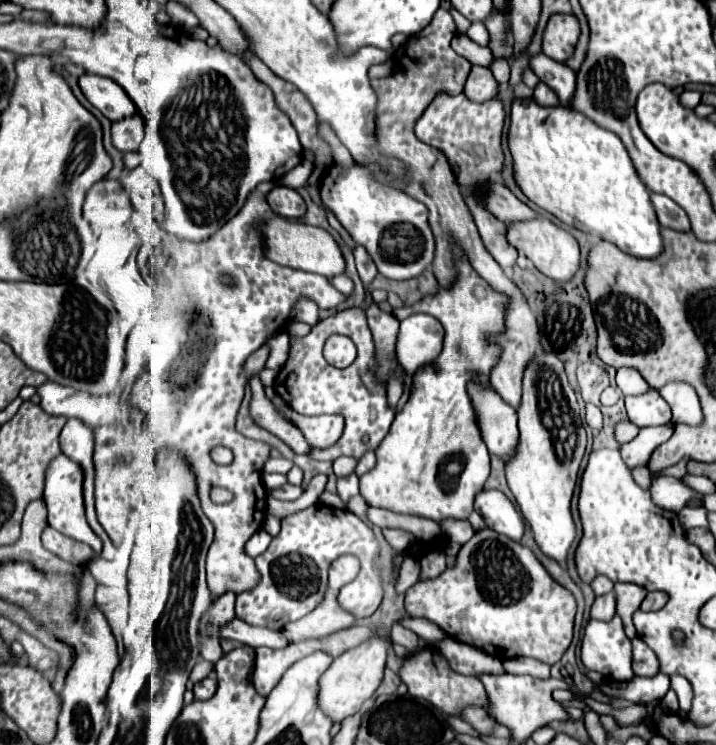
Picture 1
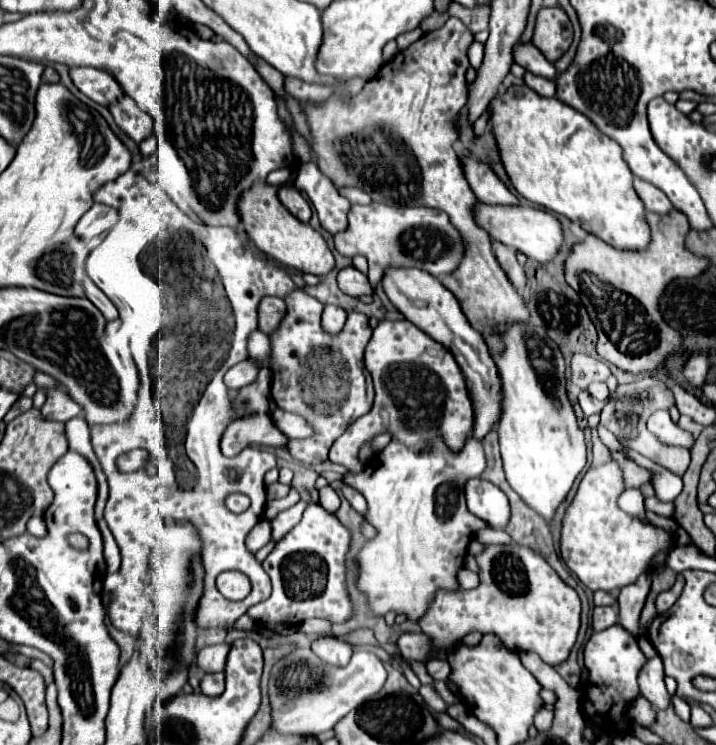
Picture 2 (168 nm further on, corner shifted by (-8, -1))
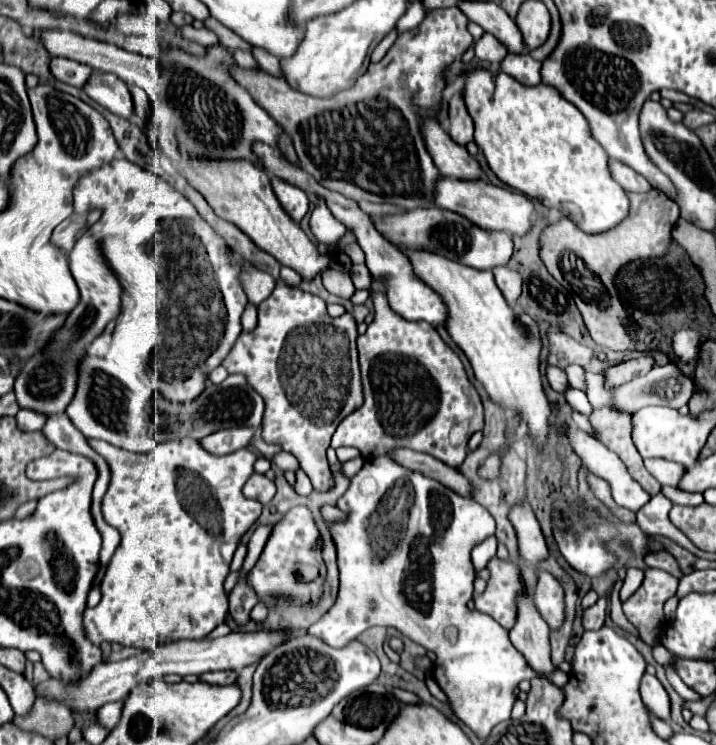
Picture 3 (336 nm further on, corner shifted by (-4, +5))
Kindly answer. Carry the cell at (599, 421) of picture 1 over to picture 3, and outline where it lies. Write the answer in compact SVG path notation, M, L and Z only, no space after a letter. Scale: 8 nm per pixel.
M548 366L546 376L548 376L548 382L552 384L552 388L554 388L556 392L560 392L560 394L568 392L570 384L568 384L568 376L564 376L564 370L554 368L554 366Z

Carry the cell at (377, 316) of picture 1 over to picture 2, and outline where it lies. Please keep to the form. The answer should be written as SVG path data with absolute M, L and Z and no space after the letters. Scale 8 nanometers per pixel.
M380 320L364 350L364 364L374 380L374 406L364 418L358 418L348 426L348 430L332 444L332 462L342 464L350 472L361 472L363 465L358 454L362 444L384 432L392 434L392 440L414 452L424 450L432 438L442 438L452 452L464 448L474 426L474 408L460 366L440 342L428 338L428 334L408 320Z

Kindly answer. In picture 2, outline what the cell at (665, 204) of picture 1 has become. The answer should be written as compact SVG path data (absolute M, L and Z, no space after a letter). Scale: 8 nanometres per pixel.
M634 178L634 190L640 196L640 200L644 202L646 210L652 210L656 214L672 210L672 206L670 206L668 198L664 196L664 192L658 190L656 186L652 186L652 184L648 184L648 182L640 180L640 178Z

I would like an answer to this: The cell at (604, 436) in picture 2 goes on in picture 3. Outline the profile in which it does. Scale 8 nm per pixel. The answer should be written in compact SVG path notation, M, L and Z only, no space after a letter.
M570 388L564 396L566 396L568 404L570 404L576 412L580 412L580 414L584 414L584 416L590 416L590 414L592 414L592 406L590 406L590 402L588 402L588 398L586 398L584 392L580 392L580 390L576 390L576 388Z

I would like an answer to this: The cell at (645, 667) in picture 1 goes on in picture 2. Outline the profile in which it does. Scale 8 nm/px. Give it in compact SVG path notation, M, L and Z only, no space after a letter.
M660 656L646 662L644 670L638 676L642 696L652 704L654 710L666 710L670 706L670 694L664 684L664 670Z

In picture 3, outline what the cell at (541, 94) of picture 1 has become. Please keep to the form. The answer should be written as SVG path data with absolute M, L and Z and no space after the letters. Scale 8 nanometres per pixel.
M508 54L502 62L502 70L526 86L538 86L542 82L540 68L542 64L534 60L530 54L524 54L524 56Z

